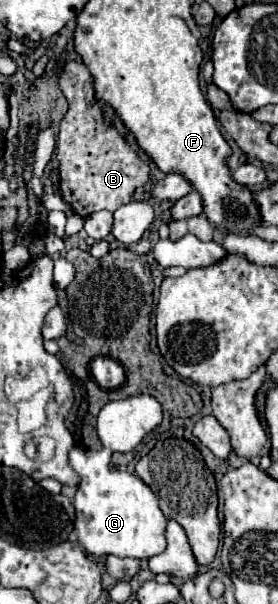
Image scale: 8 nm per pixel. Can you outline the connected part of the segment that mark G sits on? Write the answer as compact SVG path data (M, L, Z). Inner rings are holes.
M74 448L70 454L70 466L80 476L78 492L74 496L76 508L76 536L82 548L92 556L120 556L150 560L166 548L166 518L158 508L154 492L136 476L110 468L112 452L108 448L92 452L86 448Z

